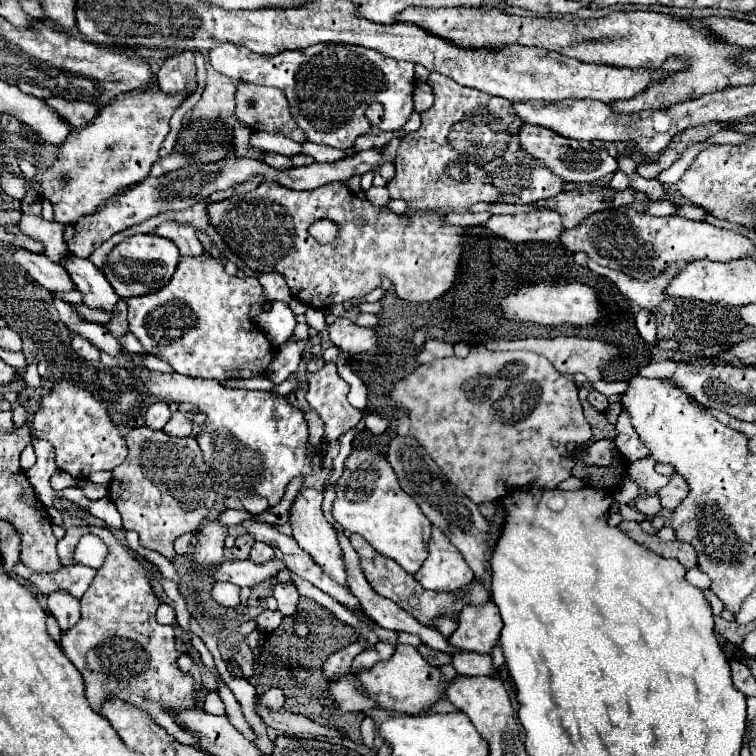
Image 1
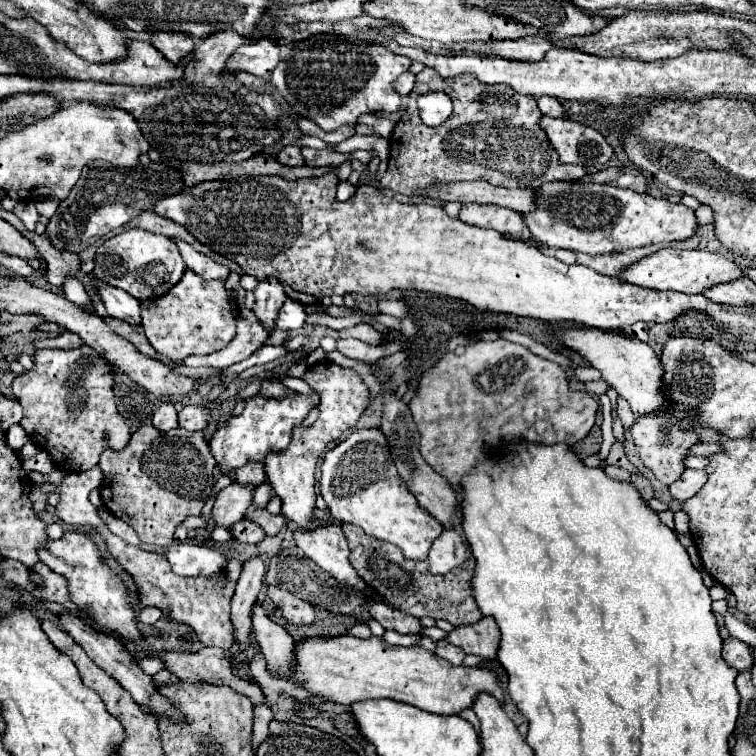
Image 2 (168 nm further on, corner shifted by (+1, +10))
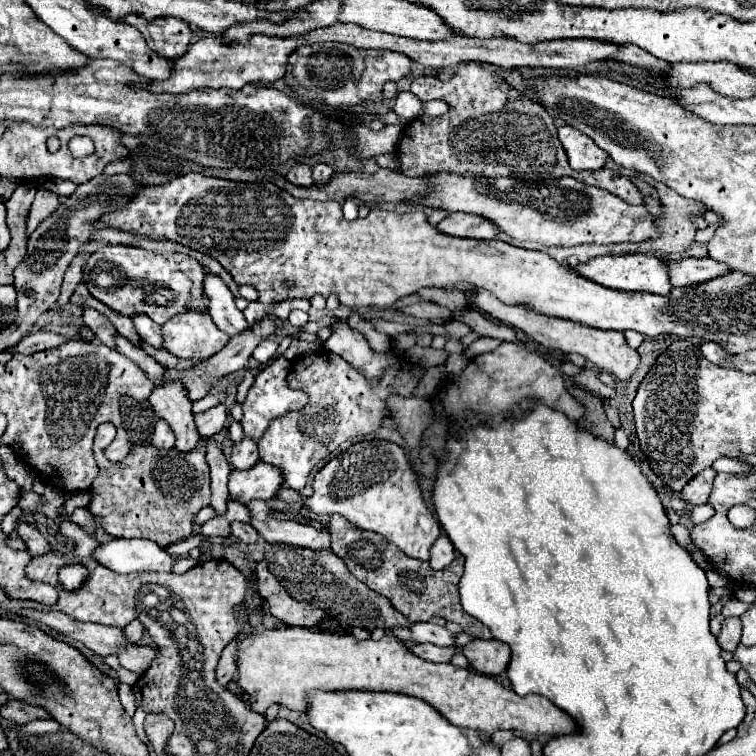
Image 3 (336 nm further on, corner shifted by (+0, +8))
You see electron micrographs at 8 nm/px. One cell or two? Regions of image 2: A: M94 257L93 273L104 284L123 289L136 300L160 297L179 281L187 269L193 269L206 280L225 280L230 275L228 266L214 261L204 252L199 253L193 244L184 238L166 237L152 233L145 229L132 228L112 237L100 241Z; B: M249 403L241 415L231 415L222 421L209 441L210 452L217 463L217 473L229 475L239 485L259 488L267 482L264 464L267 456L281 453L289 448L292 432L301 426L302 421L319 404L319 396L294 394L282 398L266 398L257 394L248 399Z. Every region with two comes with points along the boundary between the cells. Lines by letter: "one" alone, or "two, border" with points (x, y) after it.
A: two, border (173, 239), (181, 259), (187, 267)
B: two, border (263, 464), (247, 463), (235, 471), (234, 478)

